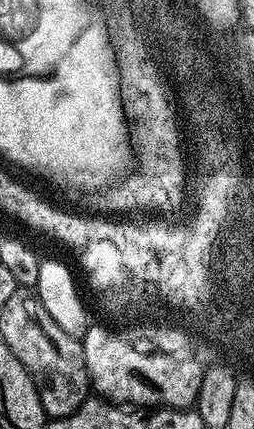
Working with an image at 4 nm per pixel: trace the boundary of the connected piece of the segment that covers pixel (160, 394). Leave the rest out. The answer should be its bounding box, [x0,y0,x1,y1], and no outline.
[82,326,205,408]

